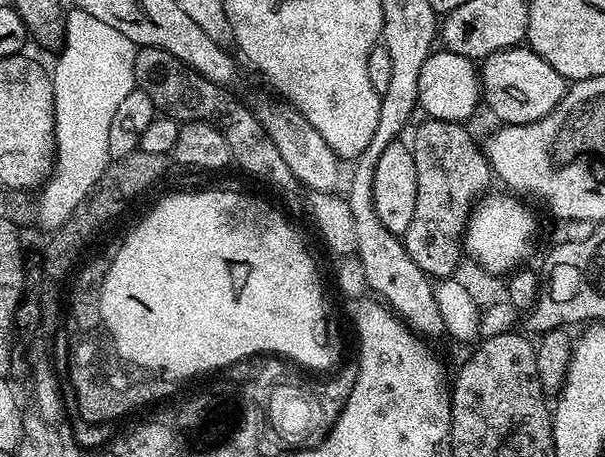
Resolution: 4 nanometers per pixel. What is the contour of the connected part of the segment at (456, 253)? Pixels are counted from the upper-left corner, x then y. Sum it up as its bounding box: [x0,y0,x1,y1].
[402,117,493,280]

